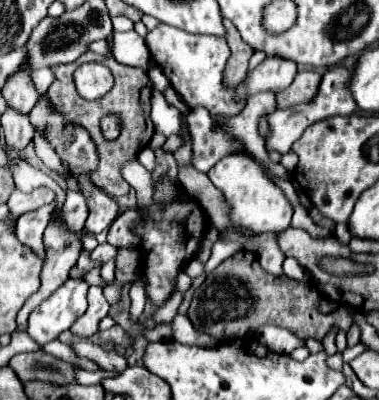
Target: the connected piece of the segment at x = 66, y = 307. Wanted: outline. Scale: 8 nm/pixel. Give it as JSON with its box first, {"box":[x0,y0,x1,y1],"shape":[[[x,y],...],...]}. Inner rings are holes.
{"box":[28,279,88,347],"shape":[[[68,279],[30,313],[28,335],[44,347],[62,331],[70,329],[72,323],[86,311],[86,291],[88,285],[84,279]]]}

